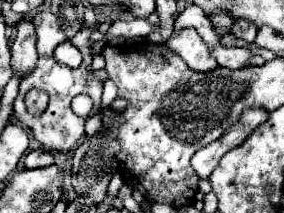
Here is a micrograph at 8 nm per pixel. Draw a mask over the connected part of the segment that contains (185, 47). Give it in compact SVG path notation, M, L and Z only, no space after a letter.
M182 29L180 33L174 33L166 41L166 47L178 53L194 71L212 71L216 67L208 45L202 41L196 29Z

